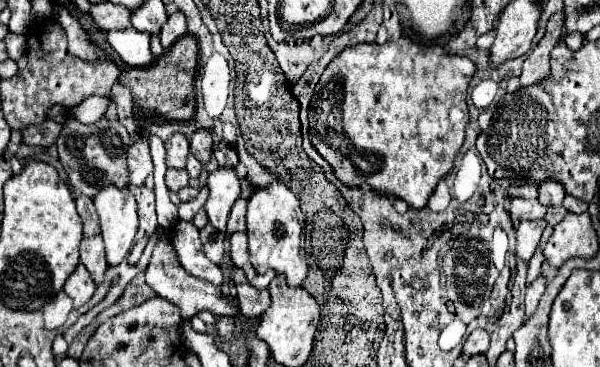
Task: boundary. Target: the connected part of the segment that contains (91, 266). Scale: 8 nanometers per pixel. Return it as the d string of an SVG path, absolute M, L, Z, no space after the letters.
M100 235L96 237L84 237L80 243L80 263L90 271L92 279L100 283L104 279L104 273L108 269L106 253L104 253L104 241Z

